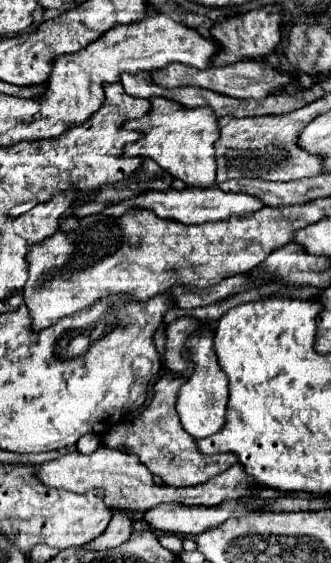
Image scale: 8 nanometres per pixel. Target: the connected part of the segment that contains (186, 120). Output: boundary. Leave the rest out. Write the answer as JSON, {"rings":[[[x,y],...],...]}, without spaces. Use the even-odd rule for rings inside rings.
{"rings":[[[153,99],[153,111],[145,119],[133,119],[125,123],[129,129],[139,129],[145,137],[125,147],[125,155],[143,155],[159,163],[175,179],[181,179],[187,187],[207,189],[215,185],[215,141],[219,139],[219,127],[215,115],[209,109],[187,109],[169,99]]]}

